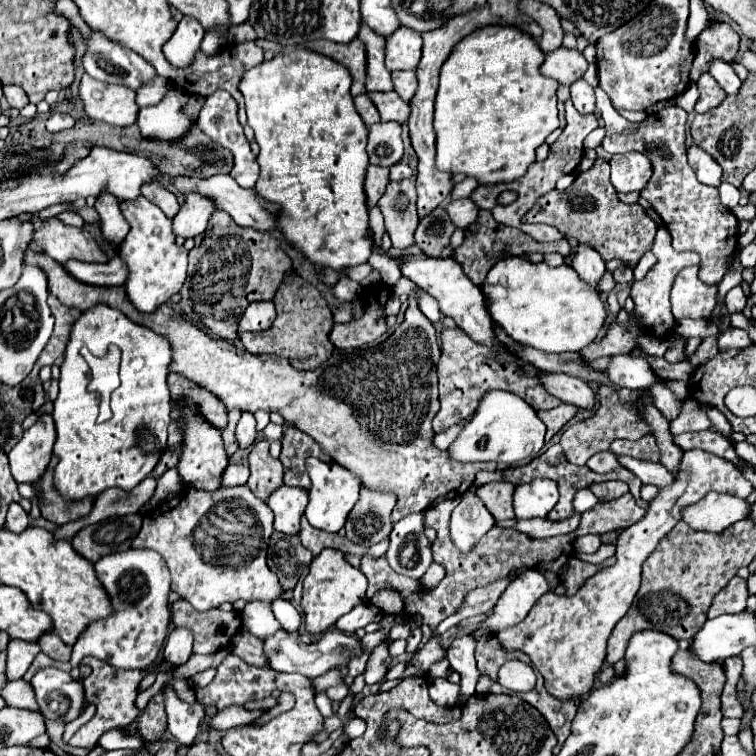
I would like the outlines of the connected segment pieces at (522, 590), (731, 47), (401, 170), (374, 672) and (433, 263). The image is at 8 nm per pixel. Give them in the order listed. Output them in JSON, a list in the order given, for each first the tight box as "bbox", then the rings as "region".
[{"bbox":[479,570,549,632],"region":[[[527,570],[515,576],[509,588],[501,594],[499,602],[495,604],[493,616],[489,616],[479,630],[497,632],[497,630],[503,630],[505,626],[521,622],[529,614],[531,606],[545,592],[549,592],[549,582],[537,570]]]},{"bbox":[691,22,739,82],"region":[[[715,22],[705,28],[695,42],[695,62],[691,66],[691,82],[697,82],[701,74],[709,72],[709,62],[723,60],[727,64],[735,62],[739,52],[739,34],[723,22]]]},{"bbox":[391,162,413,182],"region":[[[403,162],[391,166],[391,182],[397,182],[397,180],[403,180],[403,178],[409,178],[411,174],[413,174],[413,170],[411,170],[407,164],[403,164]]]},{"bbox":[365,644,391,684],"region":[[[379,644],[379,646],[373,650],[373,654],[371,654],[369,662],[367,662],[367,670],[365,670],[365,682],[367,682],[367,684],[379,684],[379,682],[385,678],[387,666],[389,666],[387,662],[391,660],[387,646],[389,646],[389,644]]]},{"bbox":[397,256,497,346],"region":[[[403,256],[397,258],[397,262],[399,262],[401,274],[409,278],[411,282],[415,282],[425,292],[429,292],[439,302],[441,312],[445,316],[451,316],[465,334],[469,334],[475,342],[489,342],[491,346],[493,342],[497,342],[497,338],[493,338],[491,316],[485,308],[483,292],[481,288],[477,288],[475,284],[467,280],[459,262],[451,258],[403,258]]]}]

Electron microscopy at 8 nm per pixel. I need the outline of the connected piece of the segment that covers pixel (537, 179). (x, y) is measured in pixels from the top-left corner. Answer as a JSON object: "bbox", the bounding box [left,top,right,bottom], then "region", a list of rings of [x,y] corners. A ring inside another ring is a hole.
{"bbox":[473,100,597,242],"region":[[[571,100],[565,102],[565,108],[567,108],[567,126],[563,128],[561,136],[557,138],[555,144],[551,144],[549,148],[549,158],[545,162],[535,162],[533,166],[529,166],[527,174],[523,174],[521,178],[513,180],[513,182],[503,182],[503,184],[491,184],[491,186],[479,186],[475,192],[473,192],[473,200],[477,202],[479,208],[485,208],[493,214],[493,218],[505,226],[513,226],[513,228],[519,228],[523,230],[525,234],[529,234],[531,238],[535,238],[537,242],[557,242],[563,238],[563,234],[557,230],[557,228],[549,228],[545,224],[523,224],[521,218],[525,216],[525,212],[537,202],[537,198],[541,198],[543,194],[551,192],[555,188],[555,182],[563,176],[563,174],[571,174],[575,172],[575,168],[579,166],[581,158],[583,158],[583,140],[585,136],[597,128],[597,118],[595,116],[583,116],[583,114],[577,114],[575,106]],[[506,190],[513,190],[517,192],[517,200],[503,206],[503,204],[497,204],[497,196]]]}

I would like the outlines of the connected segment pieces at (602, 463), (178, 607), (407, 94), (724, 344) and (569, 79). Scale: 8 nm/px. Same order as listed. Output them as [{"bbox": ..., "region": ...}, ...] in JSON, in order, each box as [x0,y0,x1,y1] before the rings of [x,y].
[{"bbox":[587,450,617,474],"region":[[[609,450],[607,452],[599,452],[599,454],[593,456],[591,462],[587,462],[587,468],[591,468],[597,474],[605,474],[607,470],[617,468],[617,454],[613,454]]]},{"bbox":[173,600,241,654],"region":[[[179,600],[173,604],[173,624],[177,628],[187,626],[193,630],[193,654],[213,654],[227,646],[233,634],[241,628],[241,616],[219,608],[197,612],[187,600]]]},{"bbox":[393,70,417,102],"region":[[[407,70],[393,72],[393,84],[395,84],[395,92],[397,92],[405,102],[411,102],[411,98],[415,96],[415,90],[417,90],[415,72],[407,72]]]},{"bbox":[719,328,751,350],"region":[[[727,328],[723,334],[719,334],[719,350],[729,350],[729,348],[747,348],[751,346],[751,338],[745,330],[739,330],[739,328]]]},{"bbox":[541,48,587,86],"region":[[[559,48],[551,54],[547,54],[545,64],[541,66],[541,72],[559,84],[571,86],[575,80],[579,80],[587,70],[587,60],[579,50]]]}]

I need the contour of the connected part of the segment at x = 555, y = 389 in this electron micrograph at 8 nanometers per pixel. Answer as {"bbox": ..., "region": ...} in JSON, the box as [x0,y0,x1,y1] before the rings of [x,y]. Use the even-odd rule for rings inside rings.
{"bbox":[541,374,595,410],"region":[[[541,374],[541,380],[549,394],[559,398],[565,404],[573,404],[577,408],[591,410],[595,406],[595,392],[581,378],[567,374]]]}

